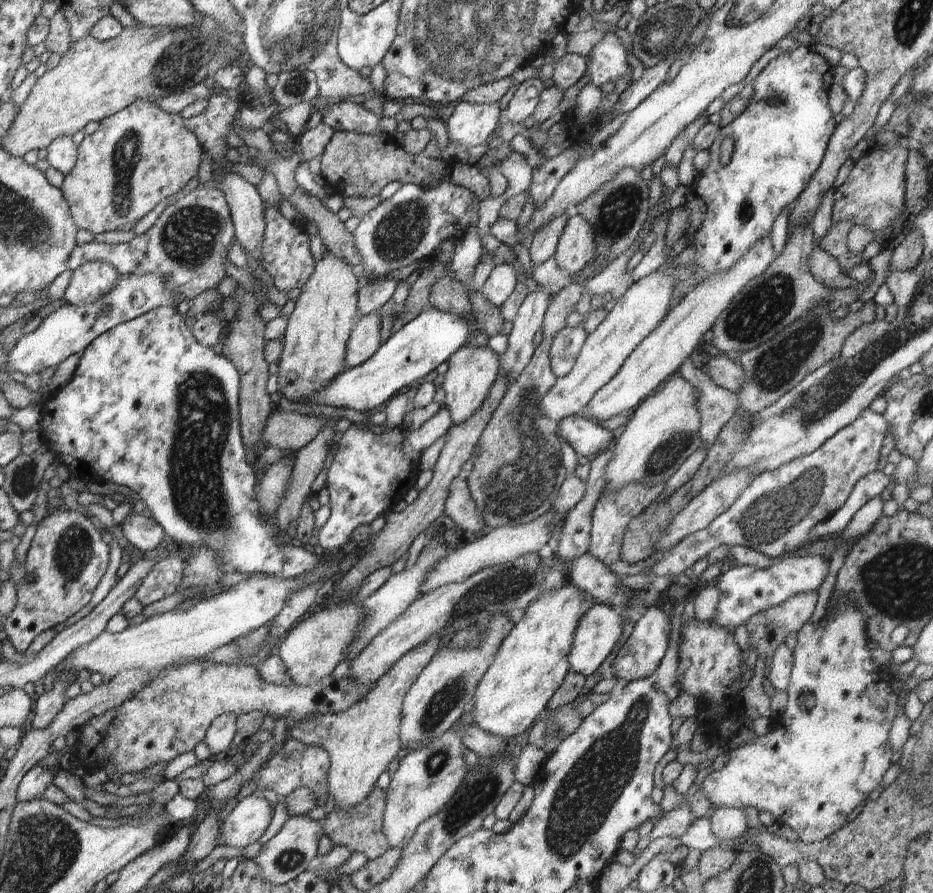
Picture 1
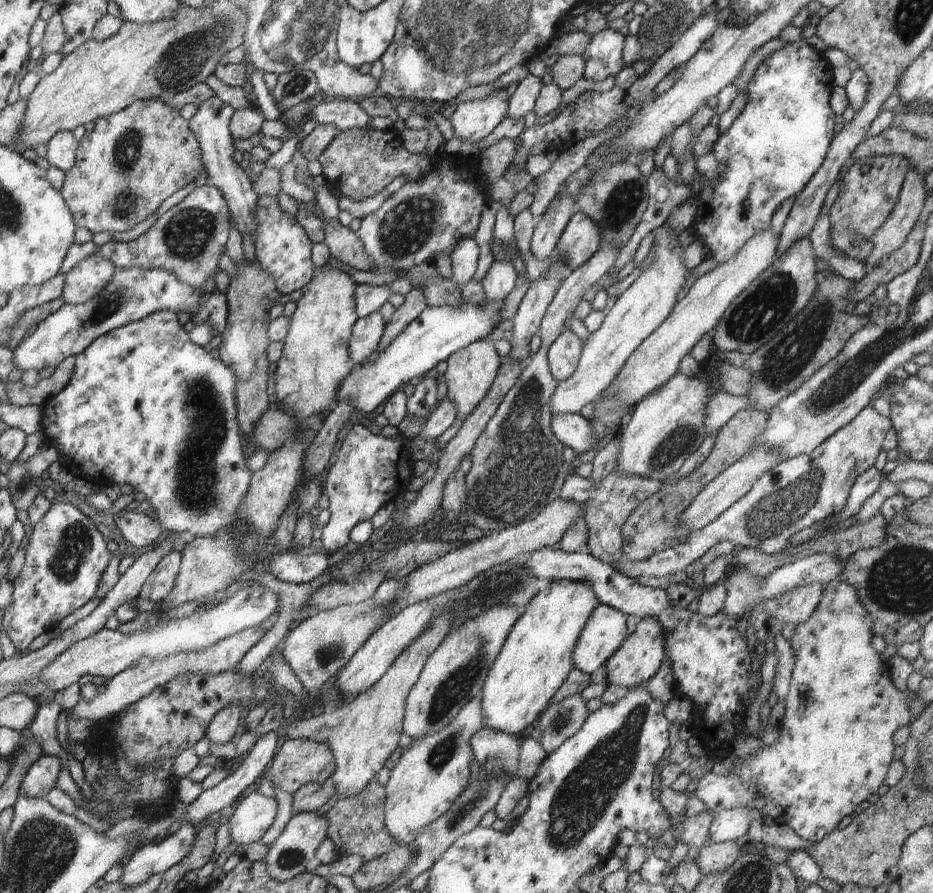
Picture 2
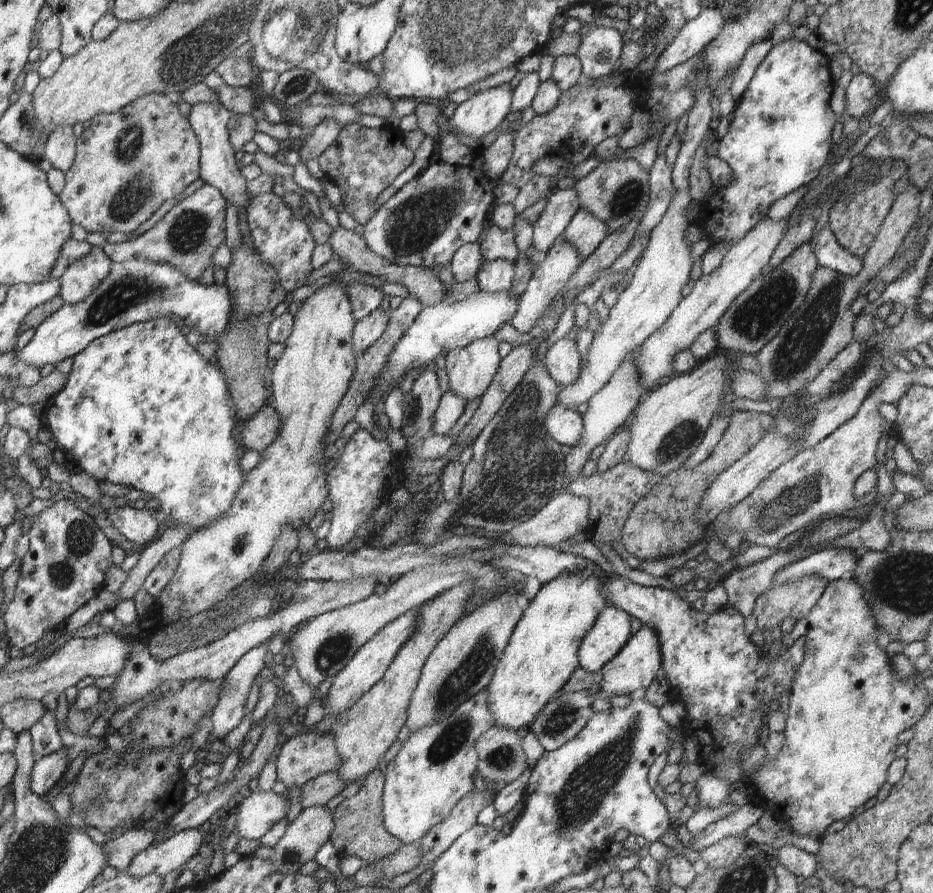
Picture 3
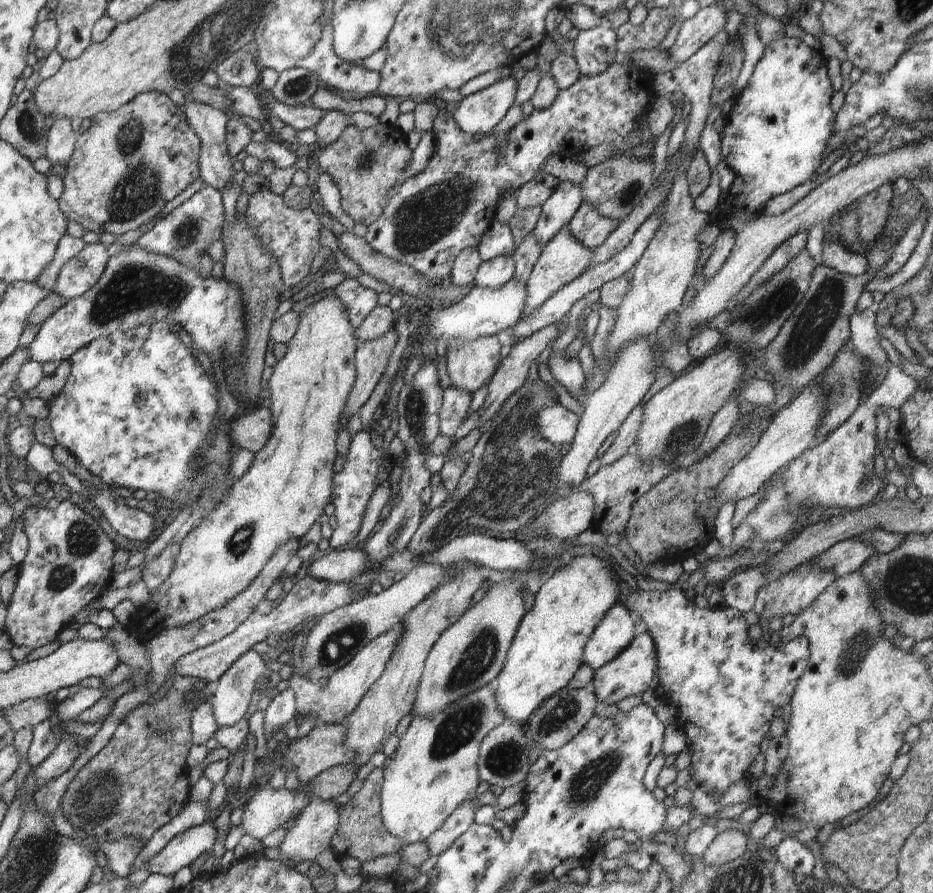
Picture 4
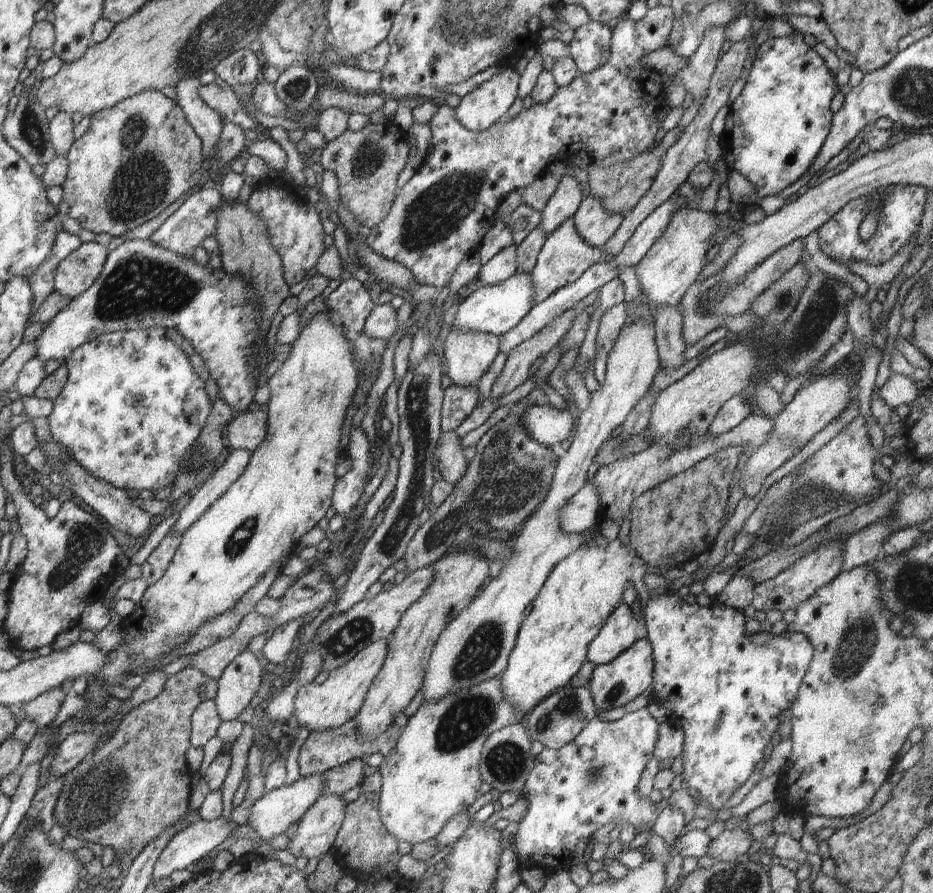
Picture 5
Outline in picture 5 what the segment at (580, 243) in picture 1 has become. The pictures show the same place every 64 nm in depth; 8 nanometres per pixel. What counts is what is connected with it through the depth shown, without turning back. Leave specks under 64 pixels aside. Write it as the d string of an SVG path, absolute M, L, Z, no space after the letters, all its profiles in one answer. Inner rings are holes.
M588 195L582 199L573 218L576 232L584 238L584 242L600 249L616 234L624 214L608 214L600 198Z

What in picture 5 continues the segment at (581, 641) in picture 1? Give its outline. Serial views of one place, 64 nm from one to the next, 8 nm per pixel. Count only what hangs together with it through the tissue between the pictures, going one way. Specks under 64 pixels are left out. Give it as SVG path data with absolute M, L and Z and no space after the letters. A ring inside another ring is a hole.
M626 603L616 606L598 636L590 642L587 660L595 667L612 662L628 650L637 639L638 620Z

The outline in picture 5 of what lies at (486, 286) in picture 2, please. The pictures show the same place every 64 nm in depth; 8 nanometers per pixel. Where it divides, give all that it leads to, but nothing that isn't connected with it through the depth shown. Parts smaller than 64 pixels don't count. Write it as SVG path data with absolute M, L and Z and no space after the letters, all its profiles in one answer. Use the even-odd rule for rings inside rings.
M510 244L508 248L502 248L496 256L493 256L481 265L480 272L477 275L479 285L494 286L508 280L517 272L516 255L518 245Z

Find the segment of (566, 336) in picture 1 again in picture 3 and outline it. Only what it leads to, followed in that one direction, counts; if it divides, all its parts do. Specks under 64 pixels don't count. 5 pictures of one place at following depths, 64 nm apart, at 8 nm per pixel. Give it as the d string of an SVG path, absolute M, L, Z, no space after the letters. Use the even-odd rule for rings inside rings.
M564 337L542 352L541 357L545 359L547 371L559 385L568 386L580 376L582 366L576 341L577 339Z

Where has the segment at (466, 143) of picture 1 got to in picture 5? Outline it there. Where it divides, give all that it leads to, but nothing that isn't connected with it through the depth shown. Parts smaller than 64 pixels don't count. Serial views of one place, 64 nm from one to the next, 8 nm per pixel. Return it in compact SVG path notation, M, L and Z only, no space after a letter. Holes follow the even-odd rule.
M504 68L464 95L455 108L458 122L472 132L494 126L516 100L520 77L515 68Z

